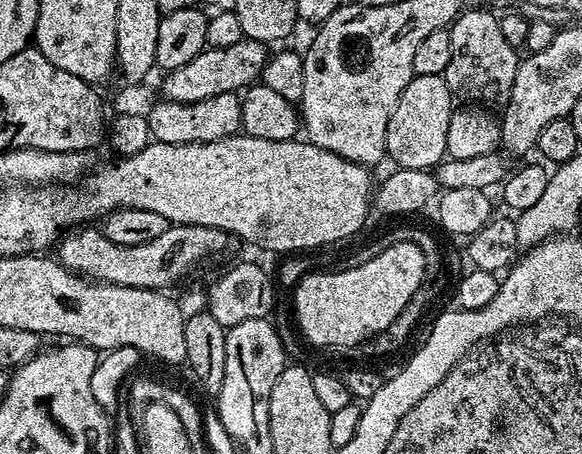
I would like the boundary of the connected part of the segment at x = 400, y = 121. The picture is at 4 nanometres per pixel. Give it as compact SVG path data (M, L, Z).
M413 75L410 84L403 90L403 94L391 114L390 123L387 125L387 148L385 150L387 157L390 160L392 158L399 169L425 170L438 166L447 153L446 134L453 111L454 100L443 75L420 77Z

